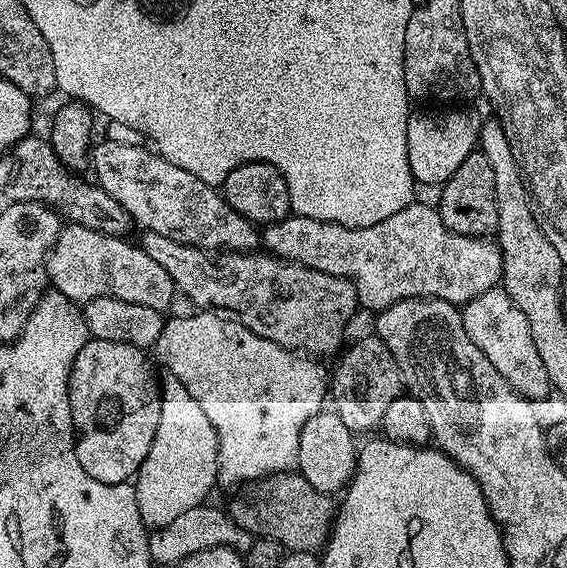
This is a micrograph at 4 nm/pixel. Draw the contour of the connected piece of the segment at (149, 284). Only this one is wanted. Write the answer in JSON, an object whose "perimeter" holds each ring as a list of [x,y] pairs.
{"perimeter":[[[69,222],[61,226],[60,236],[48,255],[49,284],[77,305],[113,295],[122,301],[134,301],[155,311],[167,312],[172,298],[178,295],[170,273],[166,273],[166,269],[162,269],[154,257],[146,254],[143,247],[128,241],[118,235],[107,235],[83,227],[80,223]]]}

